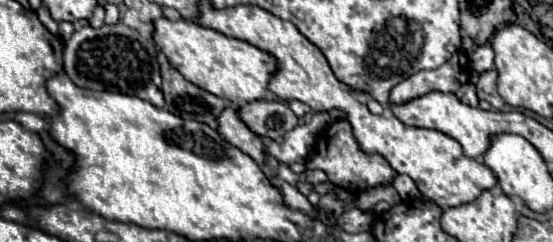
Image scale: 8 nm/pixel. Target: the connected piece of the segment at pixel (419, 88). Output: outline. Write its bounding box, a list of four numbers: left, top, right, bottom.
[390,52,470,104]

